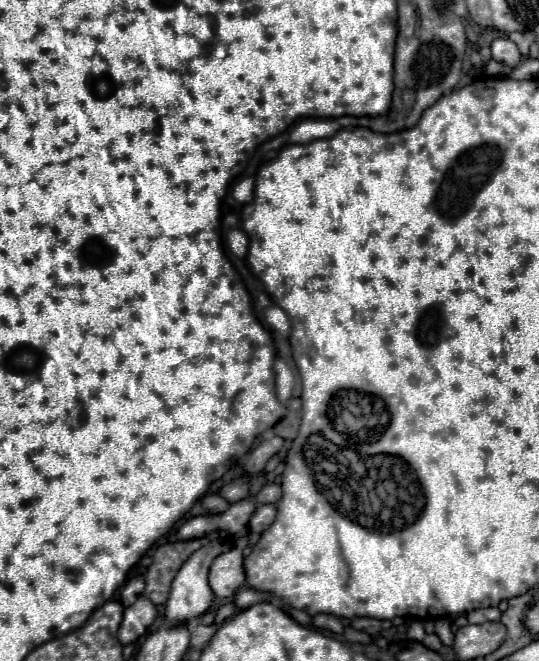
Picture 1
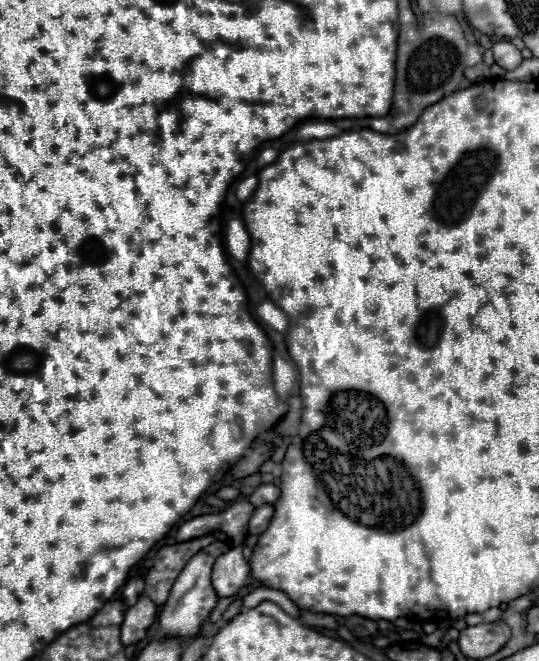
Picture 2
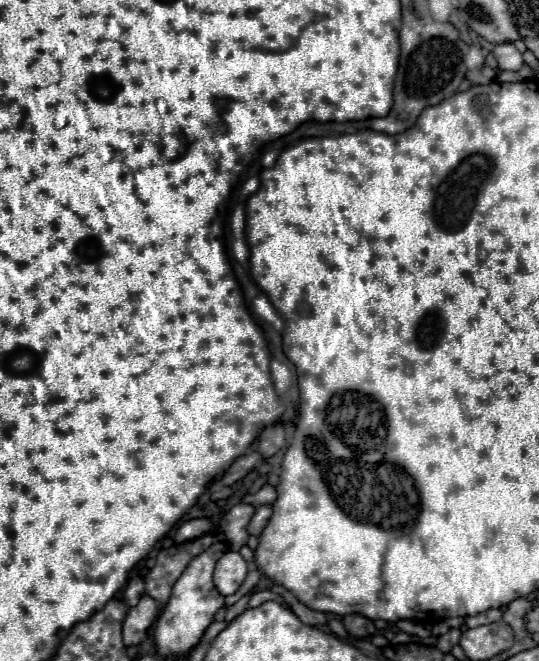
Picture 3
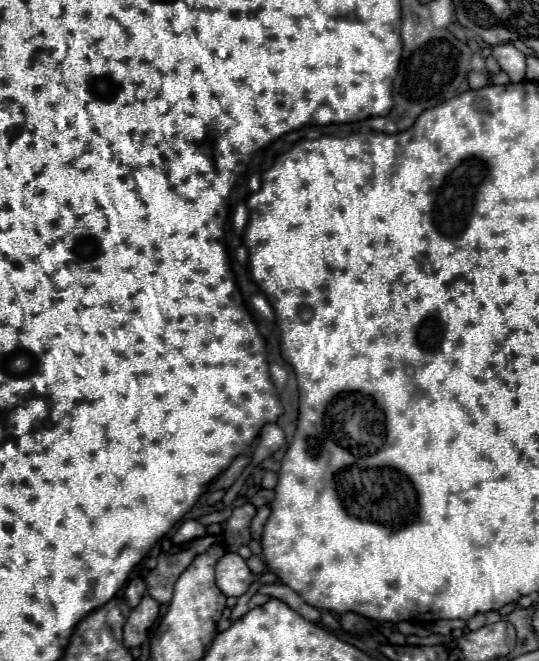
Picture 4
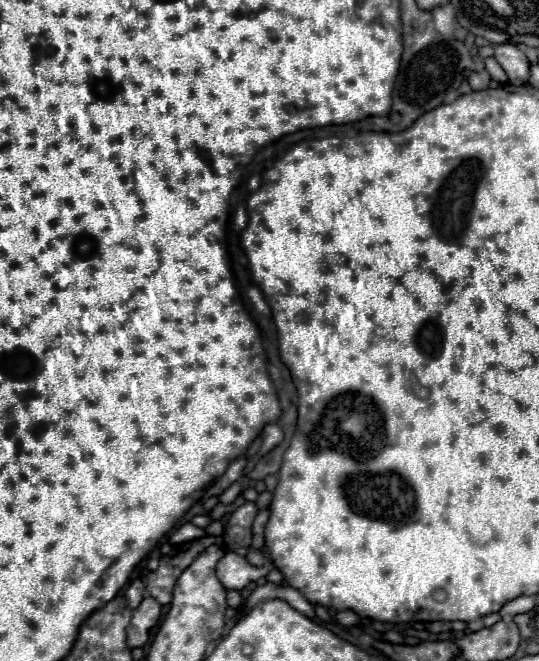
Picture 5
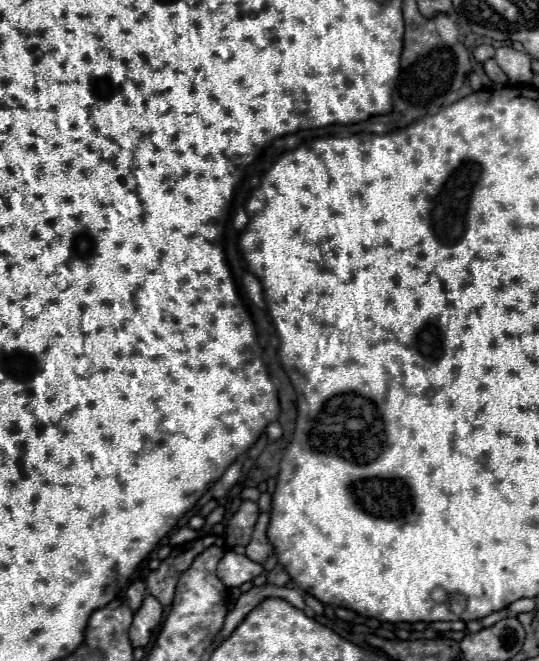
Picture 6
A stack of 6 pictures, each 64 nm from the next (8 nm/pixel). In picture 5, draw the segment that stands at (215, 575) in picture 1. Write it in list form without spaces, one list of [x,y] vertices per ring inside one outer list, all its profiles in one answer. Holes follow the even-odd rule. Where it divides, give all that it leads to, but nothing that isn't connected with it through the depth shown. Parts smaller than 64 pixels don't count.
[[[226,552],[216,566],[216,576],[218,576],[220,584],[224,584],[226,590],[242,592],[250,582],[264,578],[270,568],[272,568],[270,564],[256,568],[256,566],[248,564],[248,560],[244,556],[238,556],[236,552]]]

